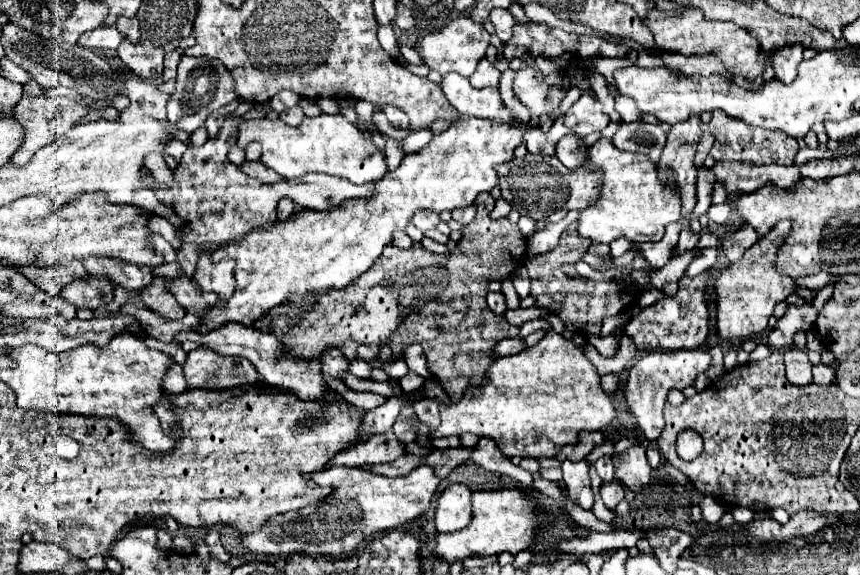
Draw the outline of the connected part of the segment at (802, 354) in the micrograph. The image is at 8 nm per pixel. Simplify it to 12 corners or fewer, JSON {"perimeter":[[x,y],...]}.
{"perimeter":[[786,351],[786,379],[792,385],[812,383],[806,351]]}

